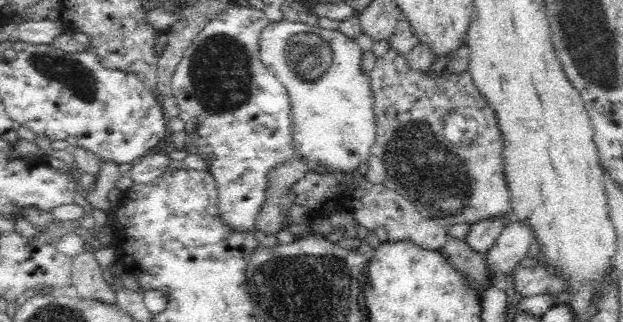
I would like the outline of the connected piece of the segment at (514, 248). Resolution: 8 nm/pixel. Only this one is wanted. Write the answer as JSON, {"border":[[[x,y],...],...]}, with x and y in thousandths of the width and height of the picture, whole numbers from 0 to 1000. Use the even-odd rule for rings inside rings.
{"border":[[[822,686],[778,786],[778,817],[787,848],[815,854],[844,798],[859,724],[848,693]]]}

